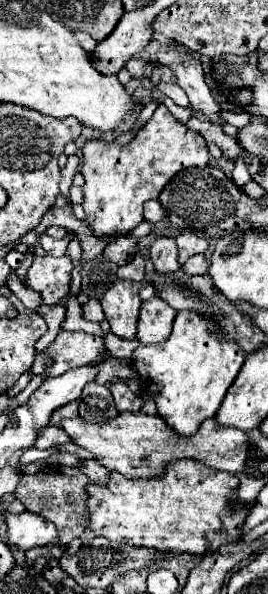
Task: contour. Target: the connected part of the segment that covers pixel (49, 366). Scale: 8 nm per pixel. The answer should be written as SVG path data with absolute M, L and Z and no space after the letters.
M63 330L43 352L35 354L31 374L43 378L61 376L69 368L91 364L103 352L103 346L103 338L99 336Z

